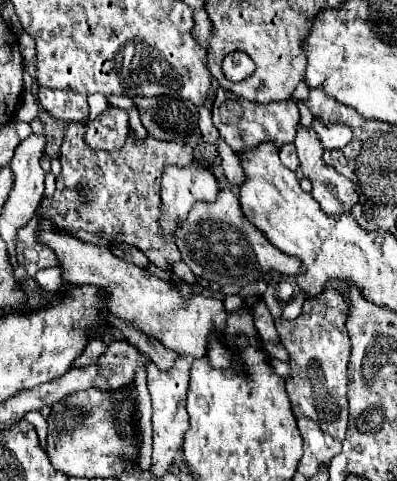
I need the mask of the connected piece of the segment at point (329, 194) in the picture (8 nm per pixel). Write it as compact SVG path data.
M298 125L296 127L296 151L298 151L298 159L300 159L300 167L304 171L304 175L310 179L312 183L312 195L314 199L320 203L320 207L328 213L328 215L342 215L342 213L348 213L352 209L352 205L358 203L358 191L356 191L356 185L338 175L332 167L326 167L324 161L322 161L322 153L324 153L324 147L320 143L320 137L316 131L304 127L304 125Z

